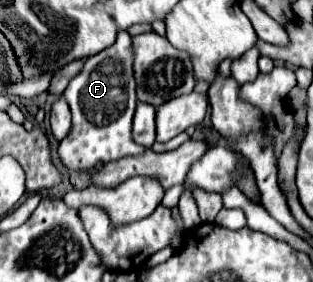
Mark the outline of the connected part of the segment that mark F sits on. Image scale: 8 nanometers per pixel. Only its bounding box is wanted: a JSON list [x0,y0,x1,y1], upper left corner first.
[59,31,147,171]

